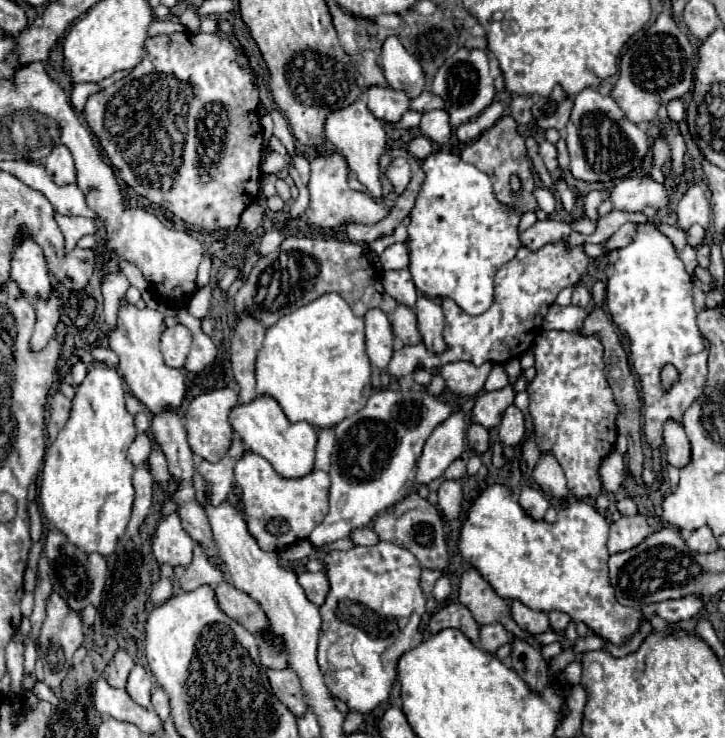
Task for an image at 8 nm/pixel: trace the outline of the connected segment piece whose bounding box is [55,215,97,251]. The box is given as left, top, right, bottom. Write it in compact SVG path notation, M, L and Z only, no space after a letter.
M55 215L55 219L59 223L59 229L65 235L67 251L71 251L83 235L97 231L95 219L87 219L87 217L63 217L63 215Z

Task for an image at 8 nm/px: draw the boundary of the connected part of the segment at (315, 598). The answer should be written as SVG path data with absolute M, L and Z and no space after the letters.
M305 571L299 575L299 583L303 585L309 601L313 601L315 605L323 605L325 597L329 593L329 579L323 571L317 571L317 573Z

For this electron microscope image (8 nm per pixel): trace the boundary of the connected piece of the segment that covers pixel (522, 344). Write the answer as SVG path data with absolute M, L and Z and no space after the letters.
M565 243L545 245L537 251L529 247L521 247L517 255L505 263L495 275L495 299L493 305L481 315L467 315L459 309L453 299L441 299L441 307L445 313L445 343L447 349L443 353L433 353L425 347L425 343L403 347L393 351L389 373L397 379L411 375L415 369L439 369L451 361L469 361L477 367L483 363L497 363L503 365L511 359L519 359L533 347L535 337L541 333L541 325L545 319L545 311L555 303L561 289L577 285L581 275L589 265L587 255L581 247L571 251L565 249Z

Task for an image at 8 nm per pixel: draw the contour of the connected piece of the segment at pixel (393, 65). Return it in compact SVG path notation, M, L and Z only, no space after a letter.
M389 37L383 45L381 65L385 79L393 89L405 91L411 99L419 97L425 89L425 75L417 59L413 59L397 37Z

